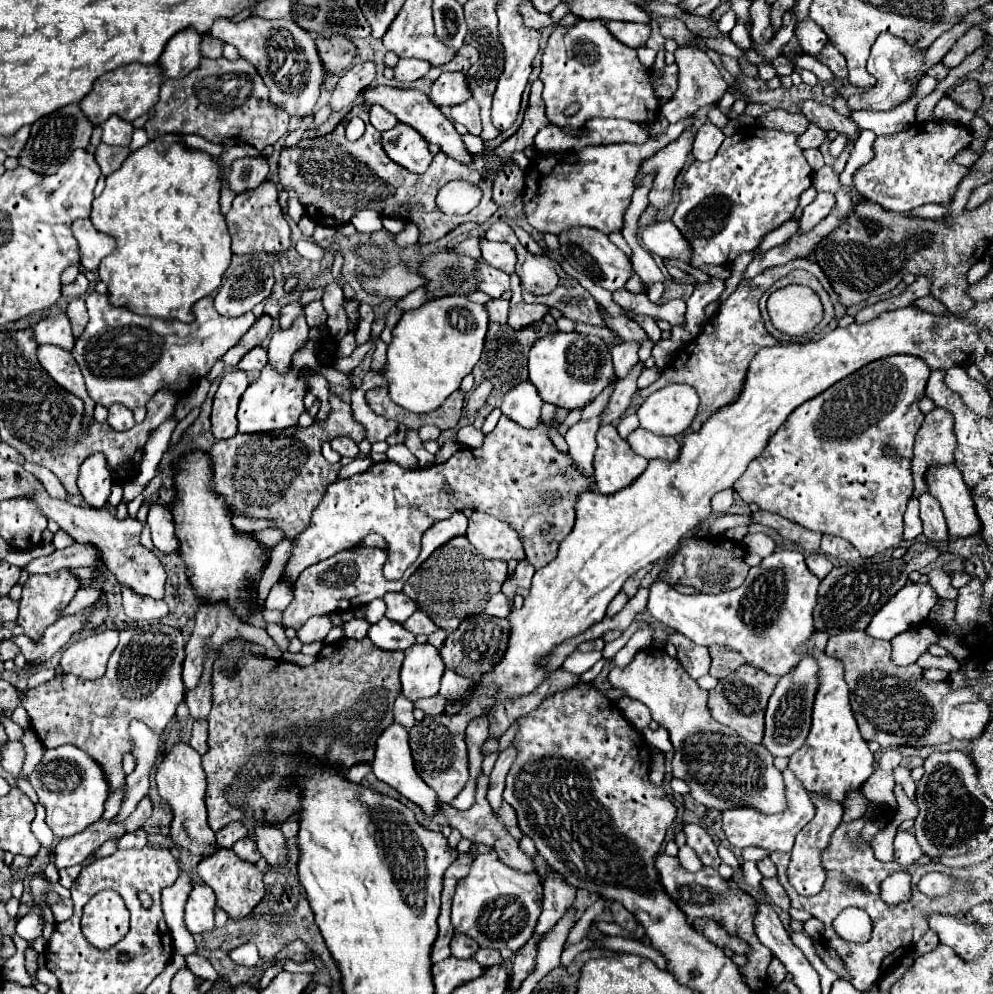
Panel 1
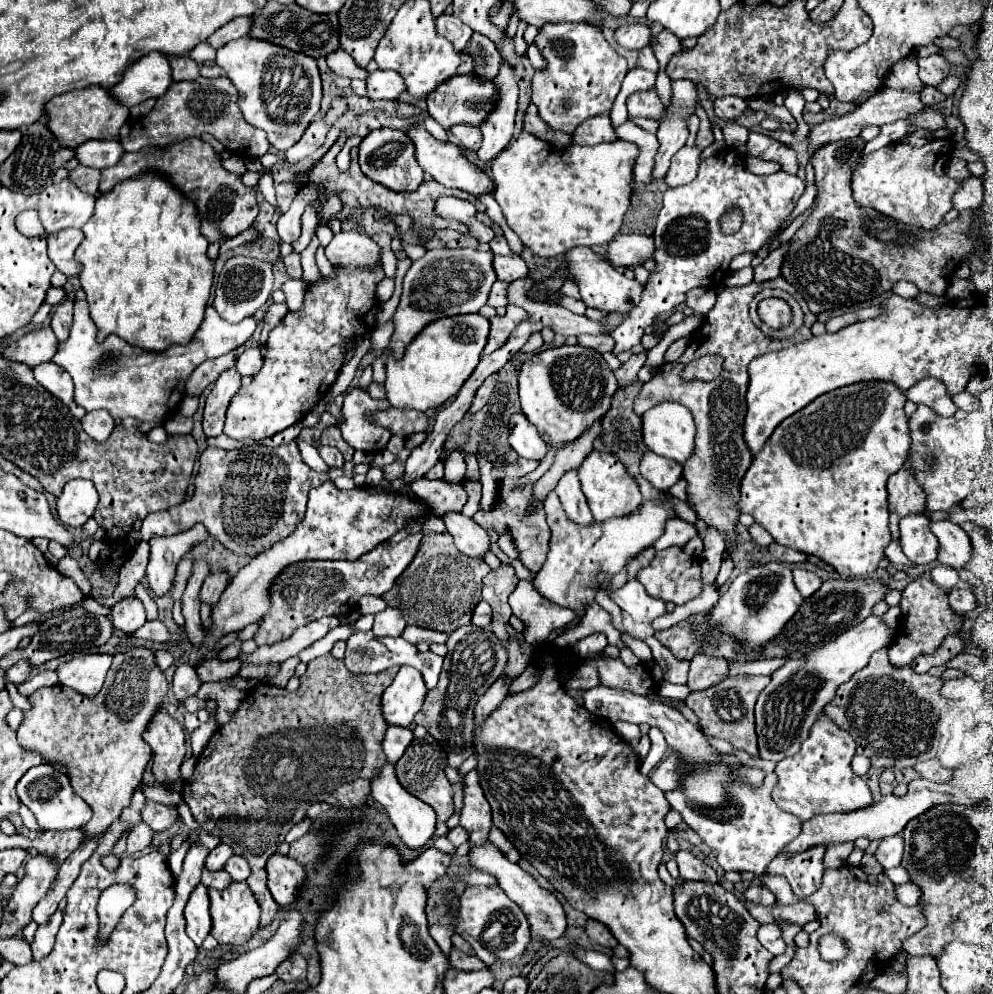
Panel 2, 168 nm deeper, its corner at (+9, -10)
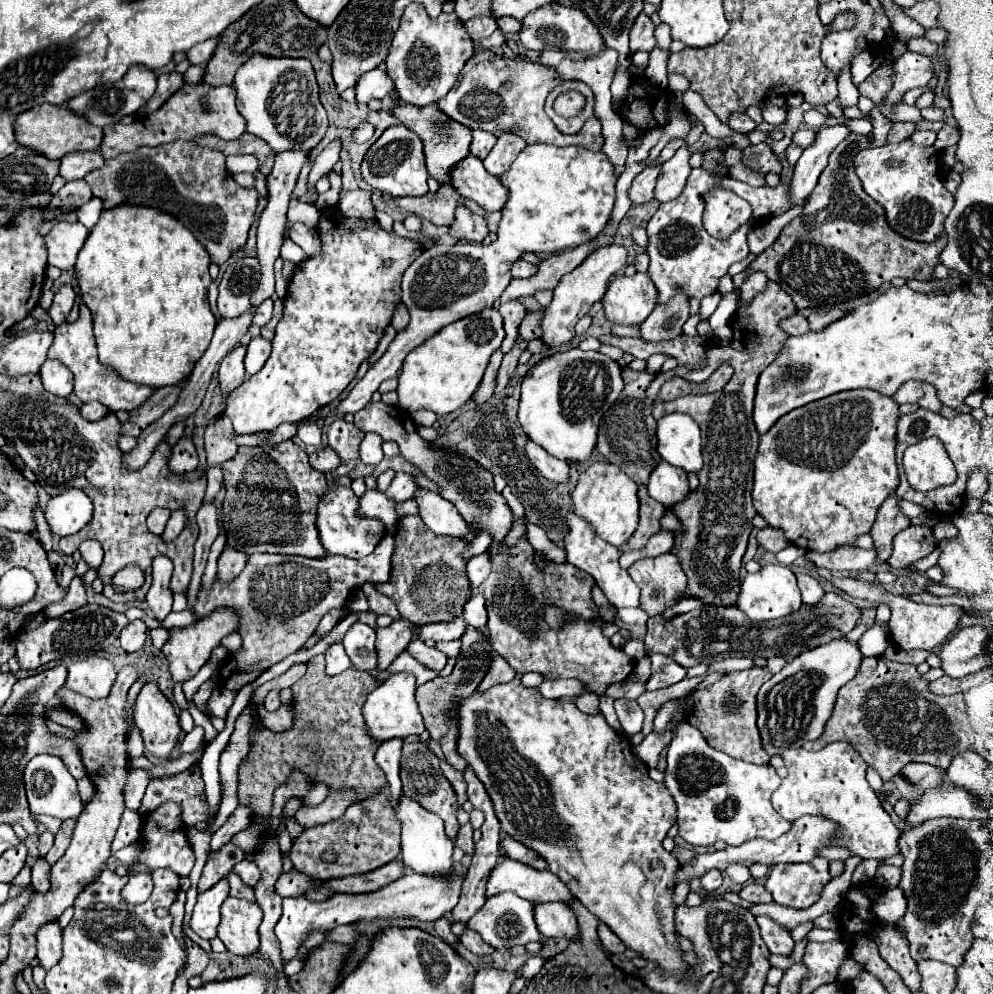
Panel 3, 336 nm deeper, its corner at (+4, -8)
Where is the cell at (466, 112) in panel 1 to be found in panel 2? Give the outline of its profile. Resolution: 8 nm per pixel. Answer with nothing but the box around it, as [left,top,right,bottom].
[450,124,482,152]

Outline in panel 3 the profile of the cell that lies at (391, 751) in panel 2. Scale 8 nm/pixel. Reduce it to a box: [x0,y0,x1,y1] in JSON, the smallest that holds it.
[377,738,403,802]

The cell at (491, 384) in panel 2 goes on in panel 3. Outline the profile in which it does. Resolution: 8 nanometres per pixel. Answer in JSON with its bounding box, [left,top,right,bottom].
[495,342,527,392]

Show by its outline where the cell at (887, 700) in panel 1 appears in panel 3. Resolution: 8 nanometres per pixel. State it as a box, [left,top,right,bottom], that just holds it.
[805,656,973,780]

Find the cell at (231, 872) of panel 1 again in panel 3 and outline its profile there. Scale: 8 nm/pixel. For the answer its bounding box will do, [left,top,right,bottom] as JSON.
[219,896,263,956]

